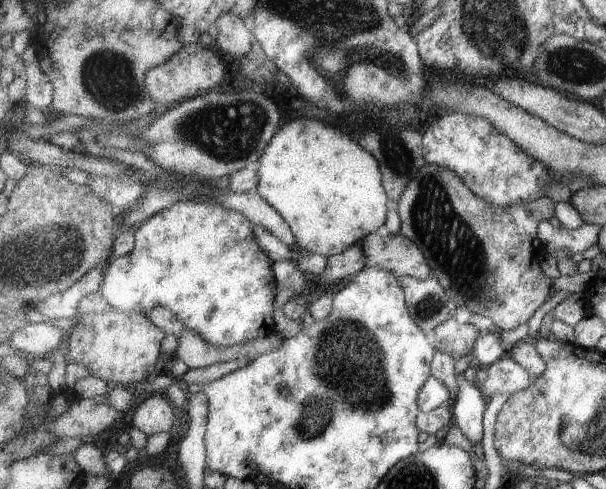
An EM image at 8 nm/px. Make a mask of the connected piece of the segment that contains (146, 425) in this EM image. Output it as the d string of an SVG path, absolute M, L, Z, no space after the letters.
M154 392L136 408L133 424L146 436L169 433L176 420L176 406L161 392Z

